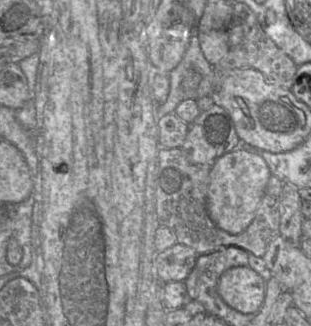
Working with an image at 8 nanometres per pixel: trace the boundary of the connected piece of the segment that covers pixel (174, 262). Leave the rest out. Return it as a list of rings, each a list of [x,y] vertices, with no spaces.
[[[176,243],[154,258],[155,274],[162,283],[185,281],[195,266],[198,253],[189,246]]]

